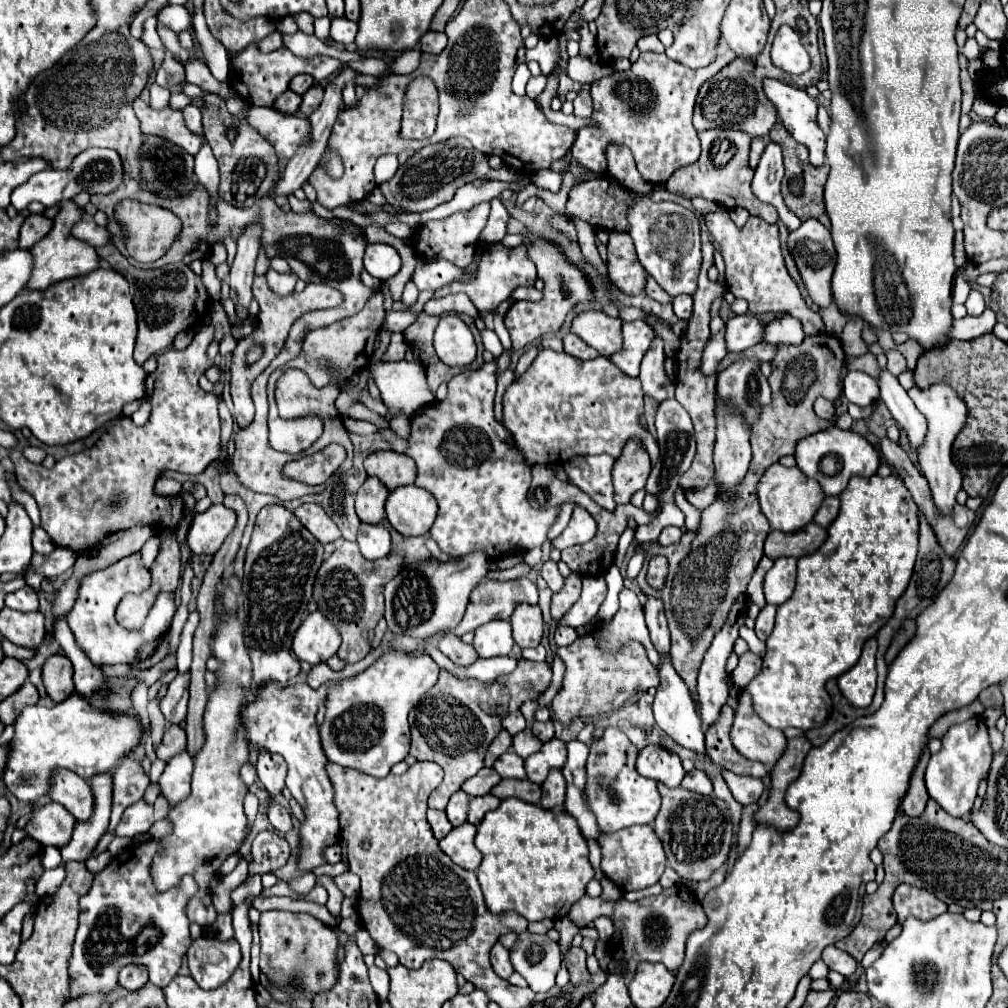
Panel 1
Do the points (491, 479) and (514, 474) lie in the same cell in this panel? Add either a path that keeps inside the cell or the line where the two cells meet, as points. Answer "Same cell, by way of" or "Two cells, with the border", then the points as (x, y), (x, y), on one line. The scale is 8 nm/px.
Same cell, by way of (503, 473)

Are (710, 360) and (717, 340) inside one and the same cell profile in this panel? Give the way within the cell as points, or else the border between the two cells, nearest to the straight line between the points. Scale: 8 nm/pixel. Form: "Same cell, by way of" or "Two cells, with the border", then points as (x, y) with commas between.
Same cell, by way of (713, 350)

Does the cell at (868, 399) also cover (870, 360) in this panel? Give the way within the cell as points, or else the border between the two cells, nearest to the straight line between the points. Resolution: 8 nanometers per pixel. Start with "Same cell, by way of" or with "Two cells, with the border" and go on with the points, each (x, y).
Two cells, with the border (842, 389), (844, 386), (844, 379), (850, 371), (864, 371), (865, 373), (868, 373), (871, 377), (877, 379)

